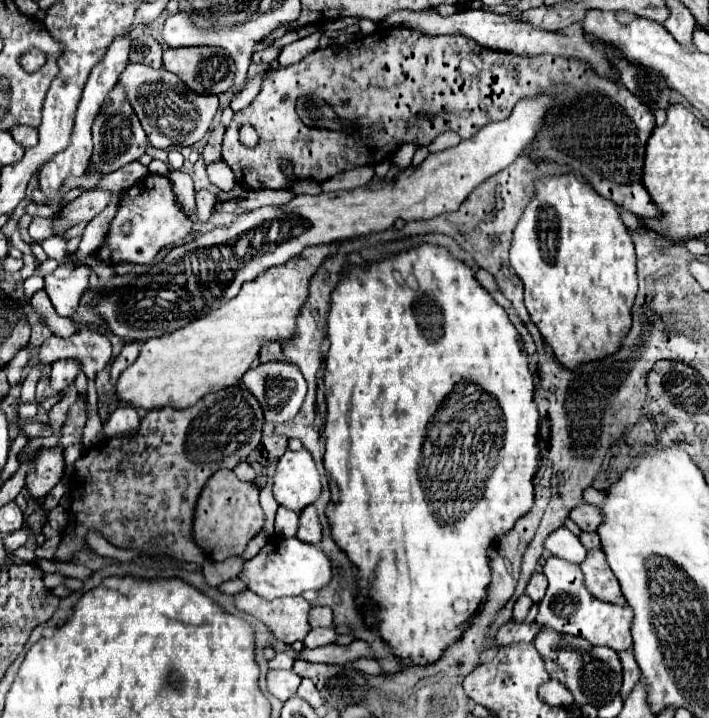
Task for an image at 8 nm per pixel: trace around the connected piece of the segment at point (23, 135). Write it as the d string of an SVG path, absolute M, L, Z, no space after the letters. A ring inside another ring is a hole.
M17 126L11 130L11 136L25 148L29 146L35 146L39 142L39 134L37 134L37 128L31 128L31 126Z

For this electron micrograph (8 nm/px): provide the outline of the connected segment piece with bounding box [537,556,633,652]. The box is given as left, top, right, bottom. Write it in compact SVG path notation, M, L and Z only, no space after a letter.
M553 556L547 560L543 572L549 580L549 586L547 586L545 598L539 602L539 614L537 614L539 624L543 624L545 628L553 628L557 632L581 636L595 646L607 646L617 652L629 650L629 646L633 644L631 640L633 612L629 606L615 606L615 604L597 600L587 590L581 568L573 562Z

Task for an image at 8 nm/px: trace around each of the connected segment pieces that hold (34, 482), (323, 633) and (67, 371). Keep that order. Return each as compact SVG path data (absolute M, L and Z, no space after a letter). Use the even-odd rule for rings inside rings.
M43 448L27 474L25 488L33 500L41 500L63 476L63 448Z
M311 628L309 634L305 636L303 644L307 648L319 648L319 646L325 646L325 644L331 644L335 642L335 630L333 628Z
M65 358L65 360L57 360L51 364L51 386L61 392L63 388L67 388L69 384L75 382L77 374L81 372L81 364L73 358Z

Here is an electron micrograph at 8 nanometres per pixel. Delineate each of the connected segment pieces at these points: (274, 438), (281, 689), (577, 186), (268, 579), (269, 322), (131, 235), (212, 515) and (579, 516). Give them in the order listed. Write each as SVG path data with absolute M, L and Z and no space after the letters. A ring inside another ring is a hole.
M271 434L265 436L261 440L261 444L255 450L255 460L263 466L267 466L273 460L279 460L283 456L283 452L287 450L287 438L279 436L279 434Z
M269 670L267 672L267 690L281 702L285 702L297 692L299 682L301 678L293 670Z
M579 176L541 178L535 188L533 202L529 202L515 228L509 260L525 284L525 306L531 322L551 346L557 362L573 370L579 364L603 360L621 348L631 328L631 308L637 296L635 248L617 206L593 192Z
M271 538L261 552L243 564L239 580L247 584L247 590L265 600L281 596L299 596L305 590L321 590L331 580L331 562L319 546L305 544L297 538Z
M335 244L305 248L299 256L289 260L289 264L269 268L265 276L245 282L235 298L211 310L207 316L177 332L143 342L139 358L125 368L117 380L119 400L143 410L163 406L189 408L211 392L237 386L253 360L259 358L263 344L281 344L293 338L297 328L295 320L309 296L309 282L321 264L335 254Z
M149 174L143 180L139 180L139 186L135 184L121 196L121 206L117 210L117 216L113 218L109 226L109 234L99 248L99 258L107 264L119 264L119 262L135 262L135 264L151 264L153 258L167 248L169 244L185 238L191 232L193 222L189 216L181 210L181 206L173 198L171 182L165 176ZM129 222L131 230L125 234L121 226Z
M217 470L203 486L195 514L193 514L193 540L203 548L205 556L221 562L239 556L247 542L263 528L265 516L259 504L259 488L253 482L241 482L233 470Z
M579 504L573 508L569 518L583 530L583 532L597 532L597 526L603 522L603 512L591 504Z

